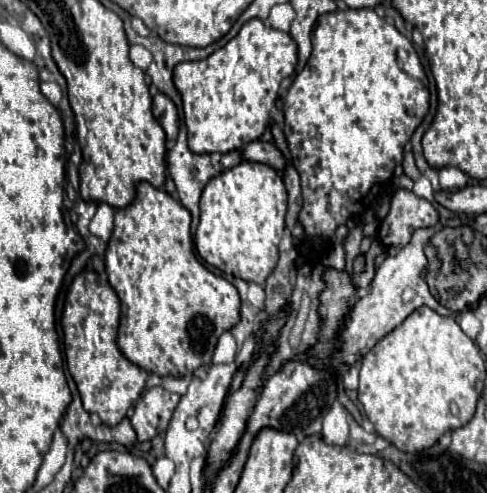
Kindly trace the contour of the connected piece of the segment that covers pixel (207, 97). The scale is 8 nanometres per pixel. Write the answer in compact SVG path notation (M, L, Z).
M253 18L223 48L199 62L183 62L173 70L183 100L187 140L195 154L227 154L257 140L269 126L281 82L295 72L297 44L287 32Z

